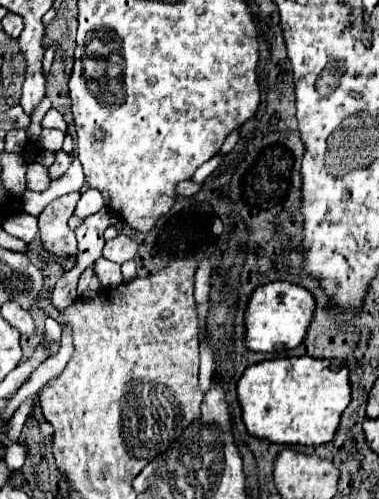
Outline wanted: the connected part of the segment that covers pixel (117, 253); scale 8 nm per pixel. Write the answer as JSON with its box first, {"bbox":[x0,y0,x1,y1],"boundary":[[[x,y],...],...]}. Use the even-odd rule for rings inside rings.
{"bbox":[103,233,139,265],"boundary":[[[121,233],[121,235],[117,235],[115,239],[111,239],[111,241],[105,243],[103,257],[121,265],[121,263],[125,263],[125,261],[129,261],[129,259],[135,259],[137,249],[139,249],[139,245],[137,245],[133,239],[129,239],[127,235]]]}

